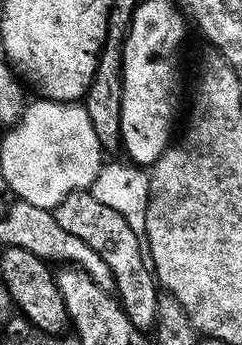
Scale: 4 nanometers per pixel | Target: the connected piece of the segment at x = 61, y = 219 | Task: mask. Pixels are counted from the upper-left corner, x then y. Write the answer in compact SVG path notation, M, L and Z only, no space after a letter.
M90 190L74 191L65 201L61 201L53 212L57 225L65 229L65 233L73 233L73 237L81 237L89 249L93 249L109 265L109 273L115 282L119 304L123 311L140 329L151 329L155 326L157 301L160 292L157 290L157 280L149 266L148 260L141 253L141 236L129 229L129 221L117 213L117 209L109 209L109 205L101 205Z

